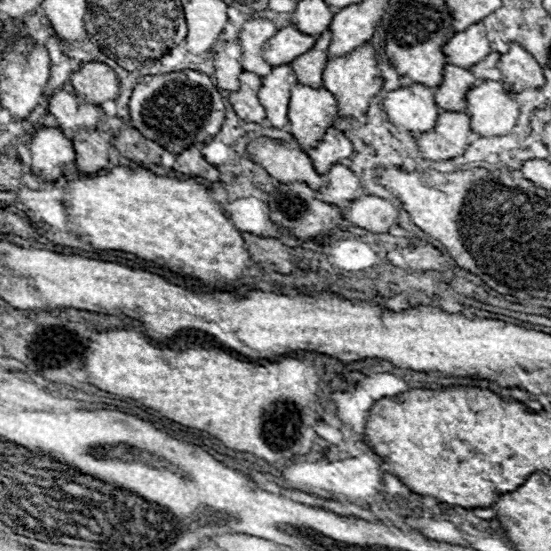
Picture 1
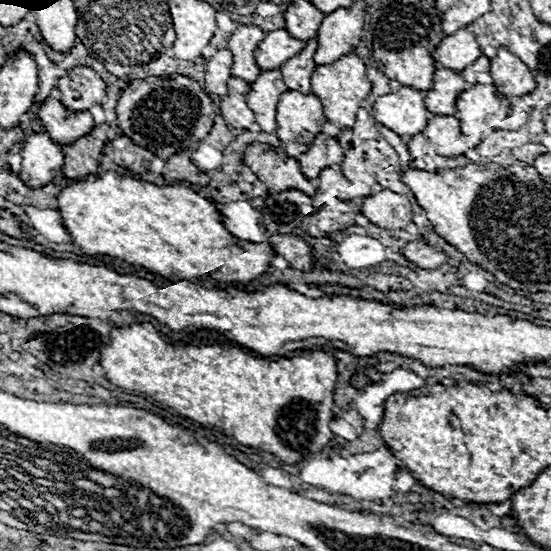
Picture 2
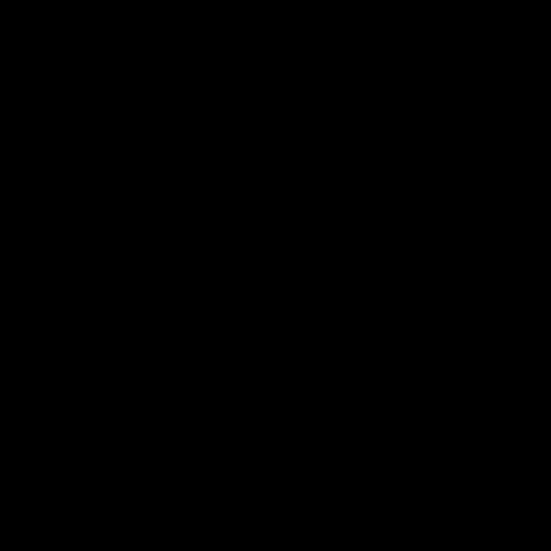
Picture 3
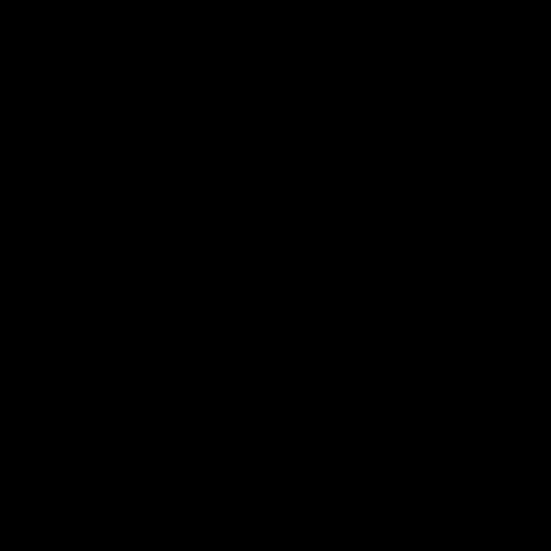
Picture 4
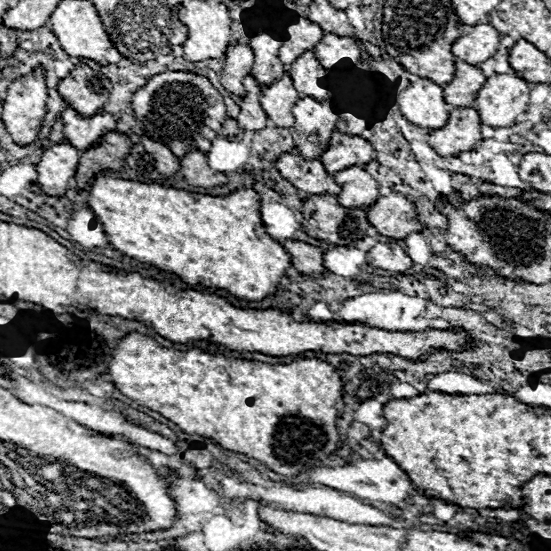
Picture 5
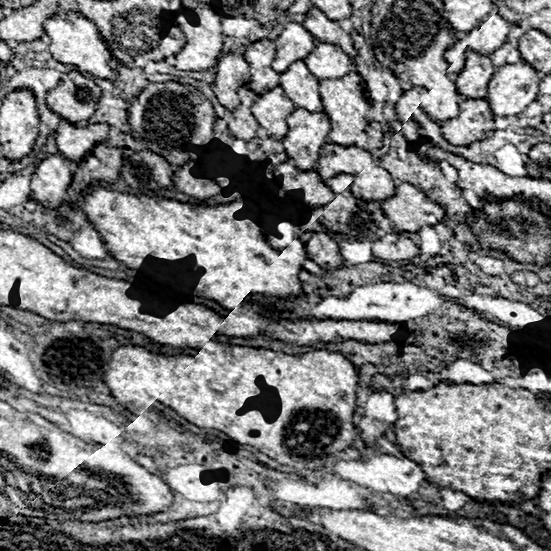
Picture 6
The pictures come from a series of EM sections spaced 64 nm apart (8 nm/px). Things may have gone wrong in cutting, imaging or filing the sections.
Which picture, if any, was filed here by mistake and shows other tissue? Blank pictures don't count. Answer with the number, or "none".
none

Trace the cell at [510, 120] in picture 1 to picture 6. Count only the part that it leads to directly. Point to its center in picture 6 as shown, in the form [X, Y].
[516, 86]

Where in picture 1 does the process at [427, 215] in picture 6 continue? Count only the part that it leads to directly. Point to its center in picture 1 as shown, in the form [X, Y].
[368, 213]

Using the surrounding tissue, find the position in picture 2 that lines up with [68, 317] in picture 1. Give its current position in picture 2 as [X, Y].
[56, 322]

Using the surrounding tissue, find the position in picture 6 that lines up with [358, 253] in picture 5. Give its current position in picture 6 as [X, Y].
[367, 244]

